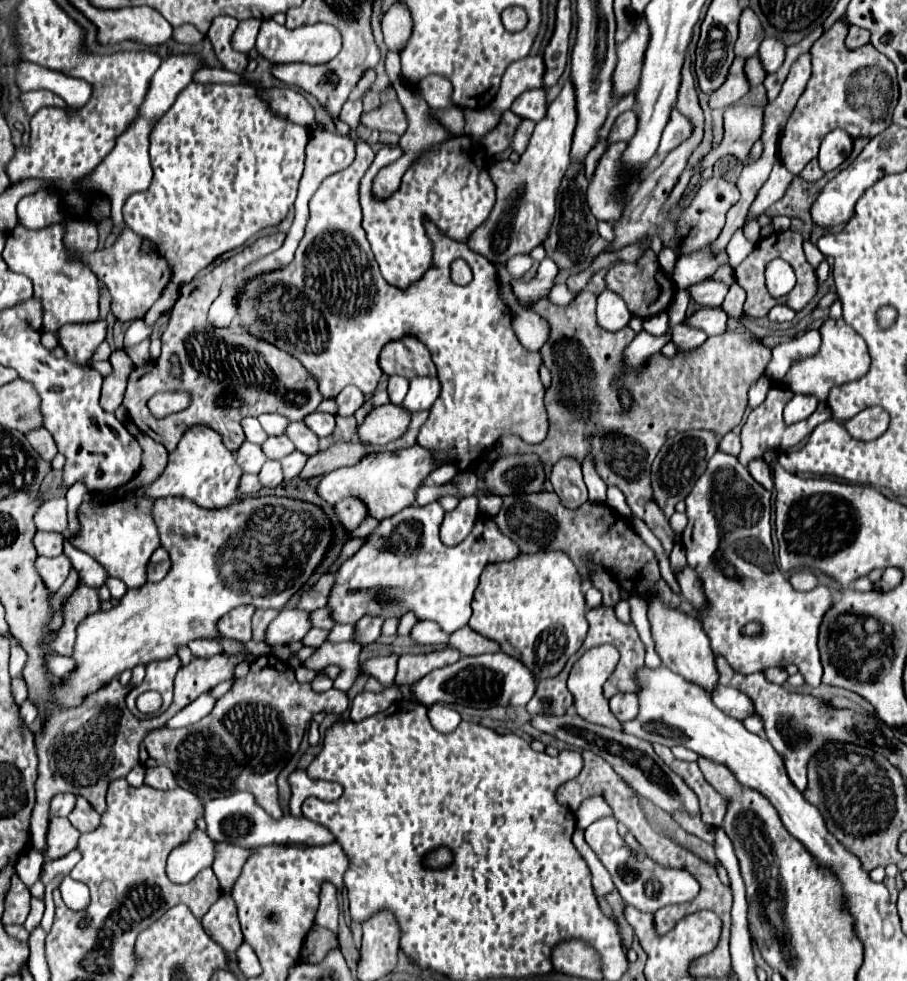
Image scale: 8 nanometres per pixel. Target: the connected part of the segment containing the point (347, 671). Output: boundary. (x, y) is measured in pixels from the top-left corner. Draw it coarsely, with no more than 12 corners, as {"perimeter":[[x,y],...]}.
{"perimeter":[[323,643],[301,665],[341,669],[333,687],[347,692],[359,677],[357,643]]}

